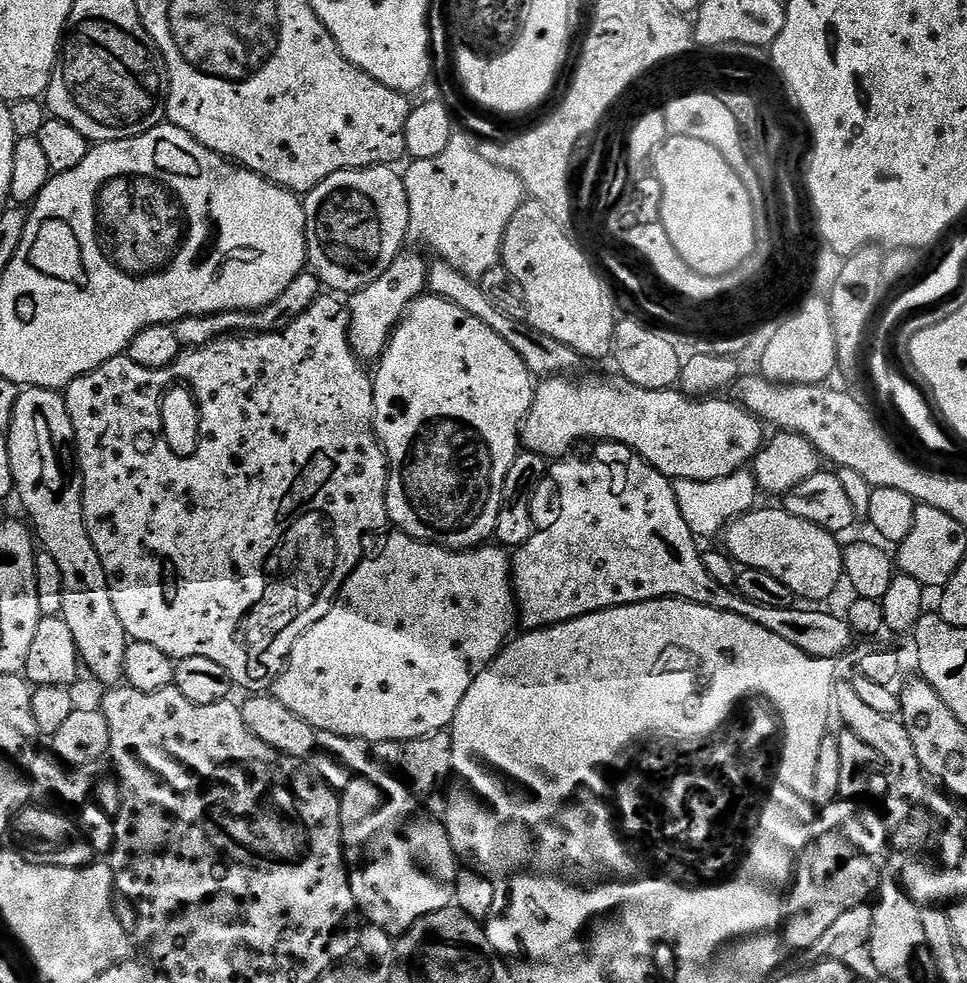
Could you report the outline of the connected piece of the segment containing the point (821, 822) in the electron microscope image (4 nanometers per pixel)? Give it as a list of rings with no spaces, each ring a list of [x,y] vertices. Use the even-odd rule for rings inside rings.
[[[837,798],[833,804],[825,804],[812,821],[812,835],[804,851],[800,853],[790,887],[786,892],[786,911],[782,916],[782,940],[792,948],[806,950],[822,938],[823,932],[846,910],[865,903],[875,893],[888,864],[890,841],[885,818],[877,809],[867,808],[864,802]]]

